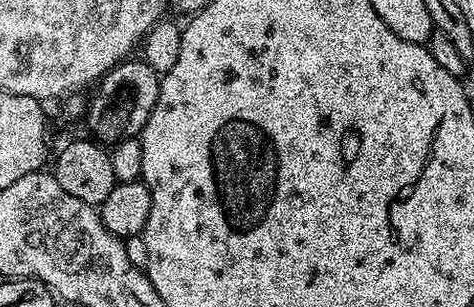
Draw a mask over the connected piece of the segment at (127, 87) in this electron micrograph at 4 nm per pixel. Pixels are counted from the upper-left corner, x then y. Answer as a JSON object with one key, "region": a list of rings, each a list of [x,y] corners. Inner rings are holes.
{"region":[[[127,58],[109,68],[97,81],[93,89],[94,97],[85,105],[84,121],[87,130],[91,132],[87,133],[103,146],[135,139],[156,106],[159,79],[159,73],[154,72],[152,66],[148,66],[141,58]]]}

